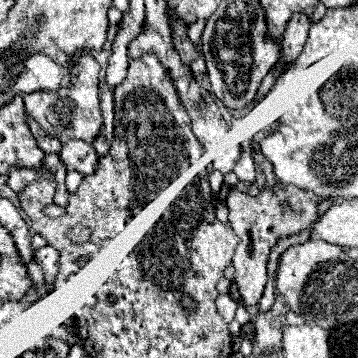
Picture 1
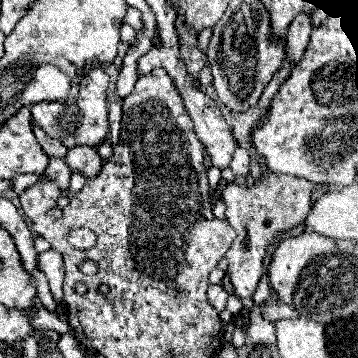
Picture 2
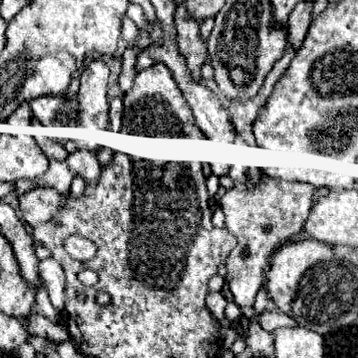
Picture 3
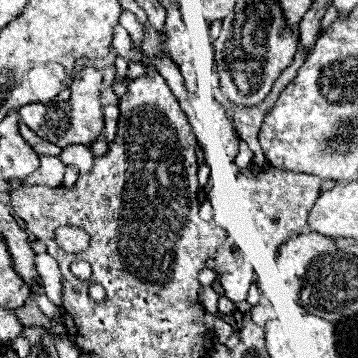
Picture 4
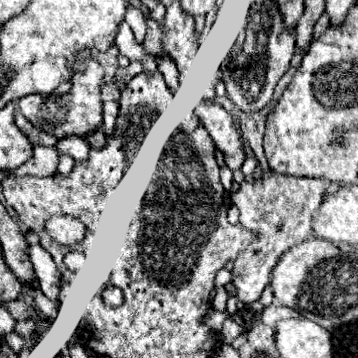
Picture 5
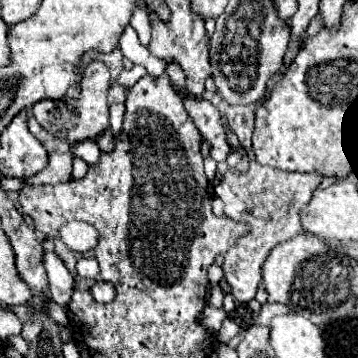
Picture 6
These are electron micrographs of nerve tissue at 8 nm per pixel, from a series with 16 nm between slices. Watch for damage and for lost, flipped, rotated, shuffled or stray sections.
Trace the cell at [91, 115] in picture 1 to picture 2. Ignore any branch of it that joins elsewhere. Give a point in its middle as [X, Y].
[84, 121]

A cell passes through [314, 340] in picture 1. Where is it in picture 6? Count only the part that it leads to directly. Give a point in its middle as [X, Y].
[297, 342]

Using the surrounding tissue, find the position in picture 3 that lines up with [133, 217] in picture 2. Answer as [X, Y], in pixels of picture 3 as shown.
[132, 232]

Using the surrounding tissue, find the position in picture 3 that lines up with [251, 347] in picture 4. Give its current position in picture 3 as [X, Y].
[258, 353]

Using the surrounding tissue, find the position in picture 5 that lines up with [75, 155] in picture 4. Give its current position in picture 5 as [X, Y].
[71, 147]

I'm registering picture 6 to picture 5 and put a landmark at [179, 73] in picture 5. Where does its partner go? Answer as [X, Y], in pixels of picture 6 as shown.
[187, 77]

